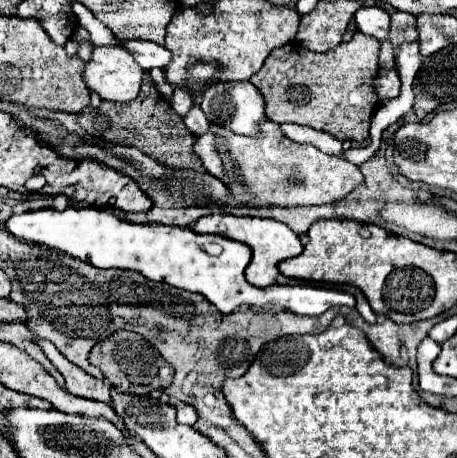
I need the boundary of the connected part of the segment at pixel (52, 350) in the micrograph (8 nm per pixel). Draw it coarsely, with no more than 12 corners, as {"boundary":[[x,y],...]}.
{"boundary":[[35,337],[65,377],[69,393],[111,403],[111,385],[65,359],[47,339]]}

